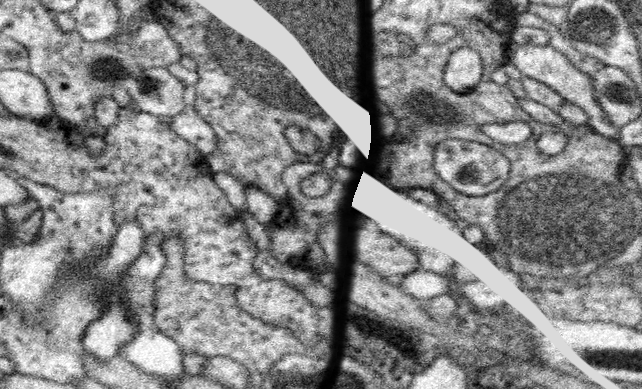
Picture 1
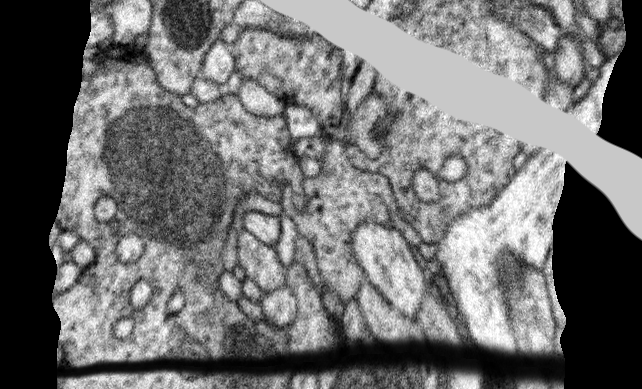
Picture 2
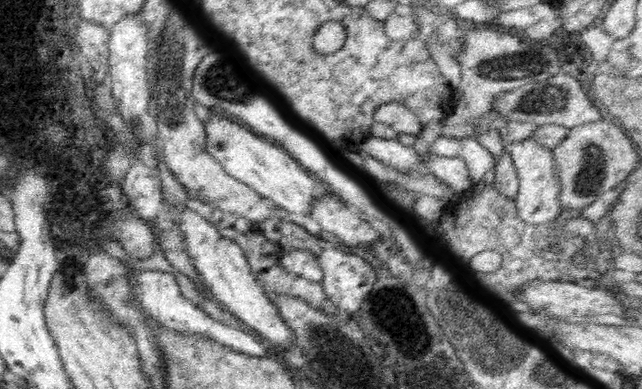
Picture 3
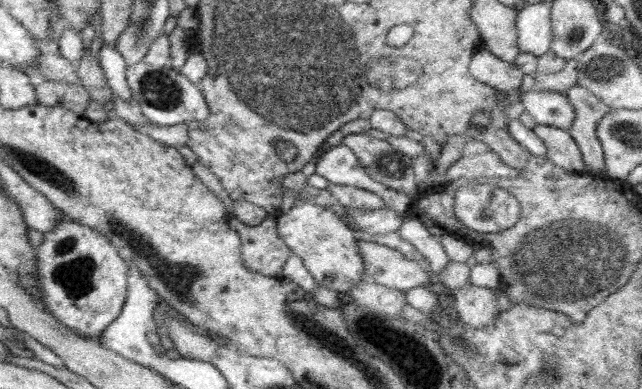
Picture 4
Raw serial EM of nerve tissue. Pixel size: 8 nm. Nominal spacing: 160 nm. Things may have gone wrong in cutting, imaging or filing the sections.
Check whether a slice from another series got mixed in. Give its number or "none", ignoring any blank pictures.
none

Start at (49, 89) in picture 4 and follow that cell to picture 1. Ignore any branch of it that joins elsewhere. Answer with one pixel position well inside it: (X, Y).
(75, 73)

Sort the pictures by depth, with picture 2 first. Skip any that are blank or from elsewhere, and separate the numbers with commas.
2, 1, 4, 3

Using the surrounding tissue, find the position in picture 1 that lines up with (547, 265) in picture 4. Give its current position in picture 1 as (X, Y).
(542, 225)

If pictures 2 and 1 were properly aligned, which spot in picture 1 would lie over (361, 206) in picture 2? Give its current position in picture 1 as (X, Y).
(315, 244)

